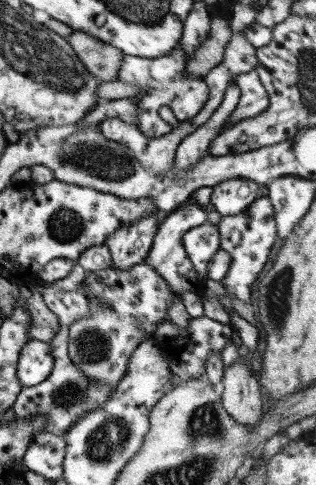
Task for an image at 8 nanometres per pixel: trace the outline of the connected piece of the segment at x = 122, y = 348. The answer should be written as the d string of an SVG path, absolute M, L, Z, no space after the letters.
M144 262L126 269L110 266L88 271L78 290L89 293L83 296L86 298L90 317L76 319L68 325L68 358L88 380L94 380L97 386L115 389L126 372L132 351L144 340L144 336L152 336L158 322L169 320L166 310L175 293Z

